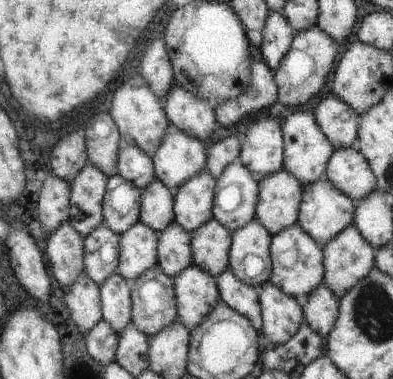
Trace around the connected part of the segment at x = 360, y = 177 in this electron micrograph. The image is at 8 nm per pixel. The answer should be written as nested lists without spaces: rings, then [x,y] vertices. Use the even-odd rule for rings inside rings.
[[[353,148],[337,149],[328,160],[325,178],[358,206],[376,190],[376,178],[365,157]]]

